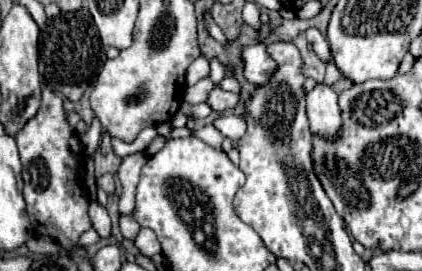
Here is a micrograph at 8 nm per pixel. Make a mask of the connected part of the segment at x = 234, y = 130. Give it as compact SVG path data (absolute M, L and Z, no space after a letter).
M221 114L219 118L213 120L213 126L233 142L245 134L245 120L239 118L237 114Z

